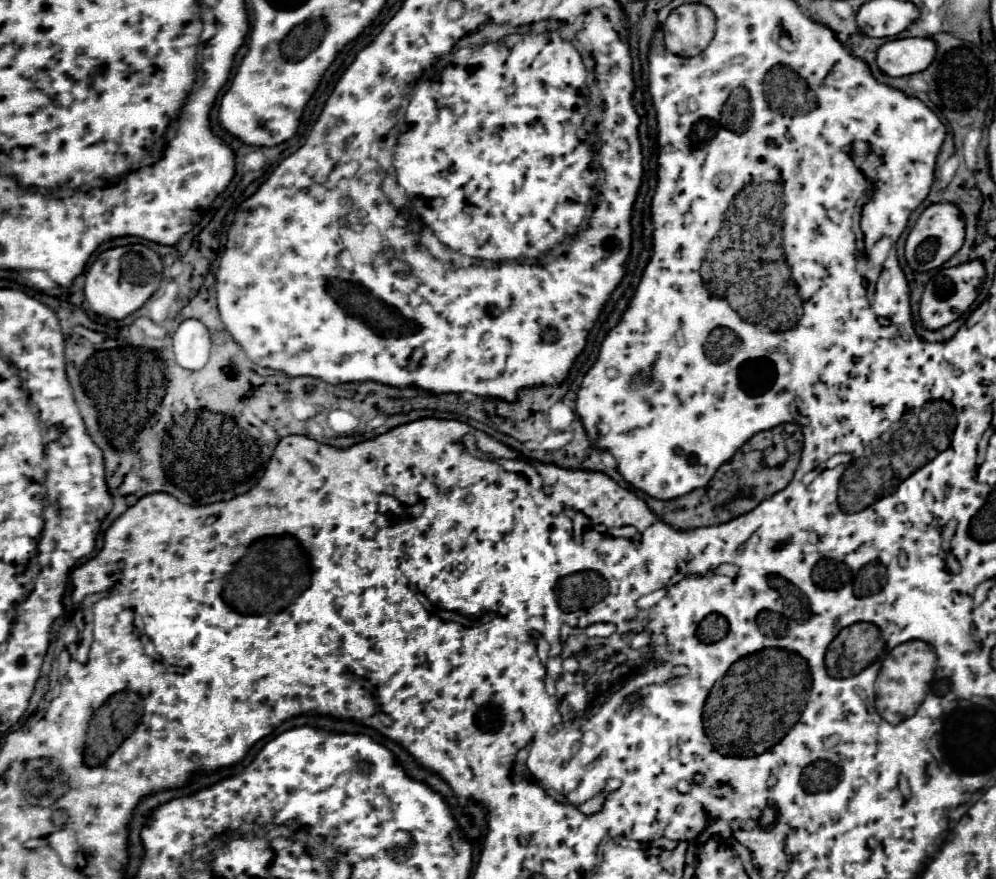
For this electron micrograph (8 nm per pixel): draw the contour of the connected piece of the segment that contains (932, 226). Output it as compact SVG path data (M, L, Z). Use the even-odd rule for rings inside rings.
M932 204L928 206L914 228L910 230L904 246L904 256L908 266L914 272L928 272L940 268L950 256L954 256L964 242L964 220L960 218L960 210L954 204Z

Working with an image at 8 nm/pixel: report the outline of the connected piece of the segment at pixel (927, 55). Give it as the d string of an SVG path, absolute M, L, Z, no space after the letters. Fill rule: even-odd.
M930 38L890 40L876 52L878 70L888 76L910 76L928 68L936 54L936 44Z

